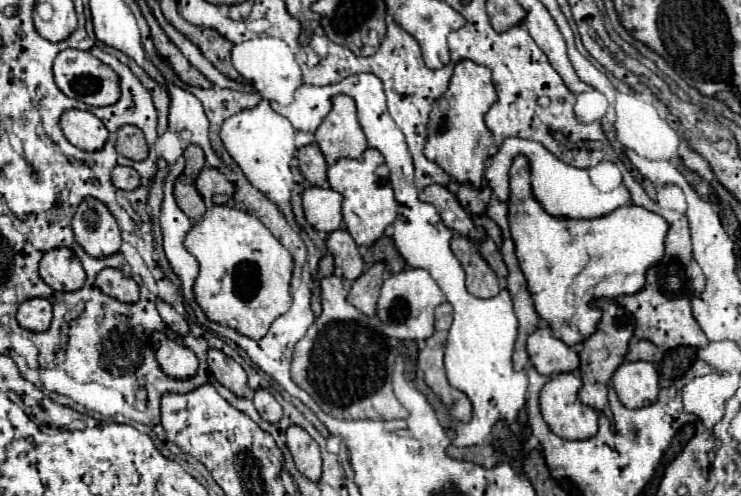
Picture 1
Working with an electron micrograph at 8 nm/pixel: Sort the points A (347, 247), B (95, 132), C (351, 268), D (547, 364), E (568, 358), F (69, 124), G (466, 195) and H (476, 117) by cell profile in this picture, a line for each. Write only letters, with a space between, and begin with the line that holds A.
A C
B F
D E
G
H

